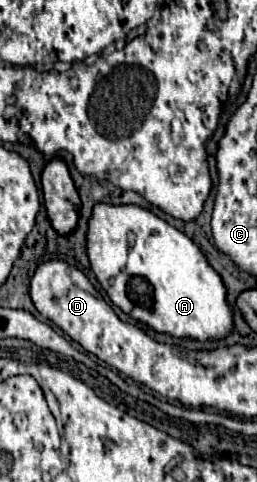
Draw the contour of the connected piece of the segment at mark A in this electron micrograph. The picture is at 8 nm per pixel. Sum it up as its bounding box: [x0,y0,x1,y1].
[86,204,232,340]

